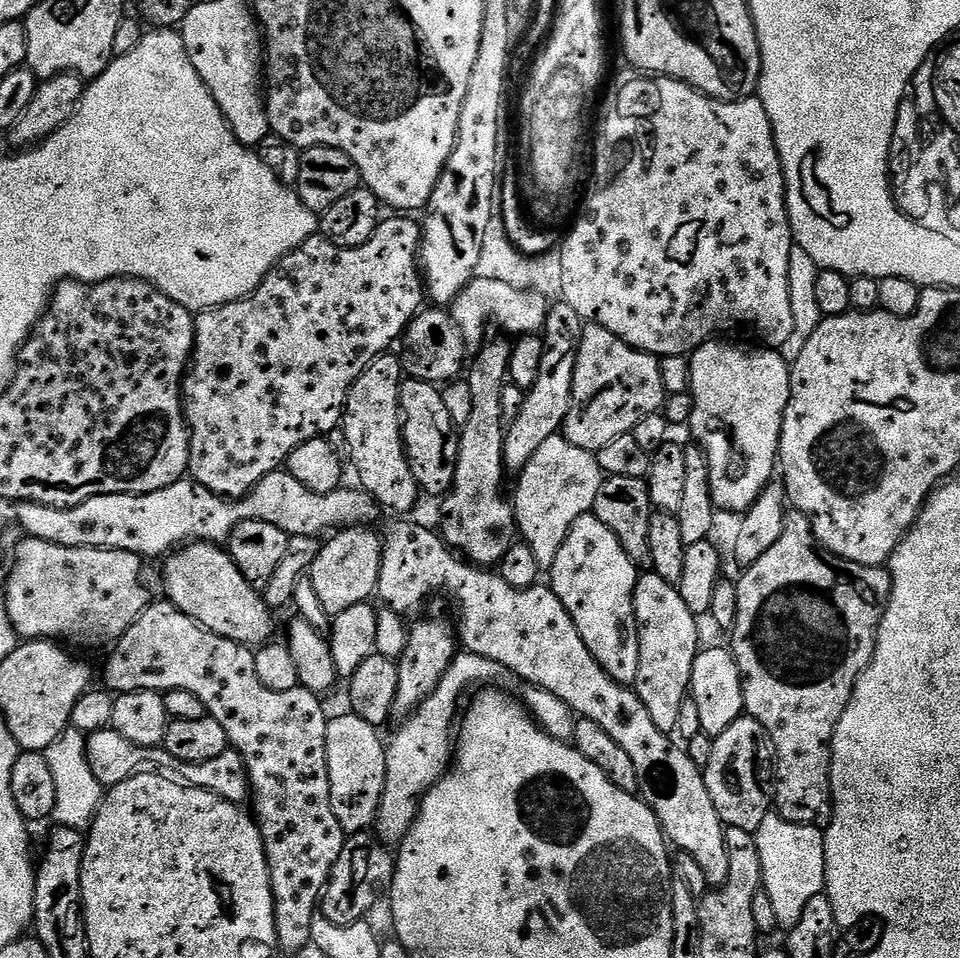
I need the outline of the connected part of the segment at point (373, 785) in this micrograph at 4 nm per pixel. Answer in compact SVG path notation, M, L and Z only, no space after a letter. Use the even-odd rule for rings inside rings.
M354 714L347 715L333 715L326 726L326 766L330 774L330 806L334 810L334 818L338 818L344 833L351 834L369 831L375 825L382 802L382 790L386 786L388 750L385 737L380 737L381 729L377 725L366 722Z

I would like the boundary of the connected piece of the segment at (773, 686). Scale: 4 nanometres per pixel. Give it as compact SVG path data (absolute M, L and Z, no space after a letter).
M788 510L784 513L784 525L778 542L758 558L758 562L747 565L743 569L744 577L735 581L738 590L738 614L736 625L730 629L730 651L732 657L738 662L740 676L744 679L744 710L747 715L753 716L767 730L772 739L774 749L774 808L786 822L794 822L798 826L810 826L821 830L827 828L832 821L832 739L836 733L838 722L846 710L856 688L872 656L876 653L876 633L880 620L884 616L884 609L892 594L892 573L887 567L871 568L862 566L858 562L850 562L841 556L835 556L832 551L825 548L814 534L812 524L805 512Z

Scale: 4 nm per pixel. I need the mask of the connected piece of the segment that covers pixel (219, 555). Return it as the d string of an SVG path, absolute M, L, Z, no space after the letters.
M193 542L175 549L166 563L164 588L168 591L167 599L193 622L239 644L263 646L273 639L273 609L258 589L242 578L242 570L238 570L221 545Z

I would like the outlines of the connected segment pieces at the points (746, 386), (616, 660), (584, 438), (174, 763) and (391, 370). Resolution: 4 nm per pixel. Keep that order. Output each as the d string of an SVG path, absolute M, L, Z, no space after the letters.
M720 338L710 340L708 343L702 345L702 347L697 348L695 352L691 353L690 359L692 362L692 386L690 391L692 394L692 401L694 402L690 429L692 428L692 436L696 439L693 441L703 450L708 459L712 501L714 501L717 509L719 509L721 513L737 512L737 514L743 514L748 511L750 506L754 506L756 499L763 494L765 488L768 487L770 481L773 479L772 471L775 473L778 468L782 422L784 421L786 406L790 402L790 394L792 393L792 370L789 361L785 360L784 357L780 355L779 351L763 346L745 346L740 342L725 342Z
M587 514L578 518L550 571L552 593L566 606L582 642L594 658L619 684L635 685L640 669L640 629L636 627L634 590L638 566L622 550L622 542L614 538L610 526L602 526L598 518Z
M588 324L574 362L572 405L564 419L562 435L574 446L598 453L614 438L631 434L642 418L660 412L665 399L657 357L632 348L602 326Z
M112 727L87 733L87 737L86 758L90 762L90 770L94 770L94 778L98 778L98 782L105 789L118 786L118 782L126 782L126 778L138 774L158 774L179 780L181 784L188 784L191 788L201 788L218 794L231 804L243 805L249 799L248 771L242 762L242 754L238 754L231 746L222 754L218 754L218 758L210 758L210 762L199 764L176 760L163 746L134 746L134 742L126 742L126 738L122 738L122 734L118 734Z
M392 354L379 356L374 363L358 379L348 391L347 404L341 420L341 431L348 439L348 450L352 456L352 464L358 474L359 485L363 491L375 500L381 508L408 514L420 500L420 491L416 479L409 468L408 456L405 454L403 438L403 419L400 410L400 387L403 384L403 368L399 359Z

